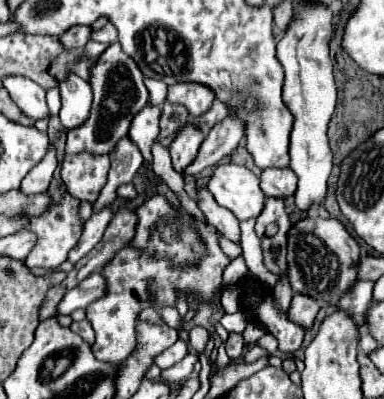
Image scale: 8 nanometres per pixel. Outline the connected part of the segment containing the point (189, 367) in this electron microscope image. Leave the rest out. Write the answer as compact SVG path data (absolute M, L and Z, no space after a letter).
M189 352L179 364L175 364L173 368L169 368L169 370L163 370L163 380L165 382L181 382L181 380L185 380L191 372L193 372L193 364L199 360L199 354L197 352Z

